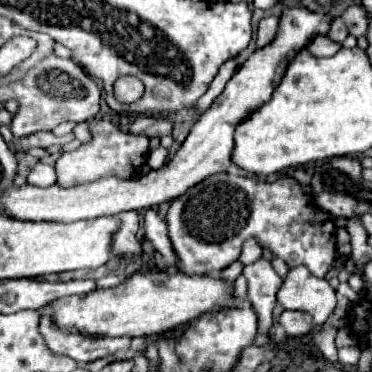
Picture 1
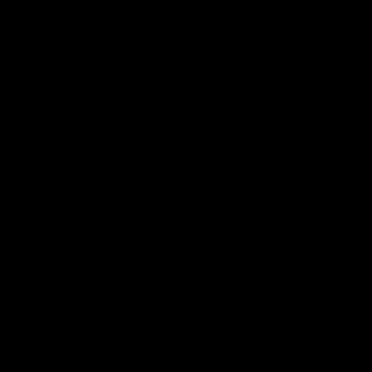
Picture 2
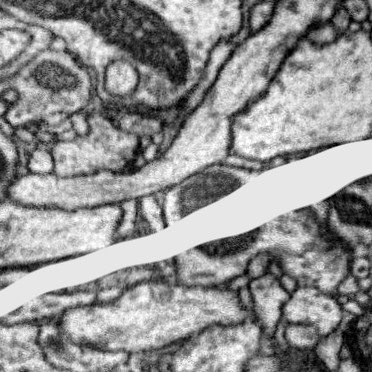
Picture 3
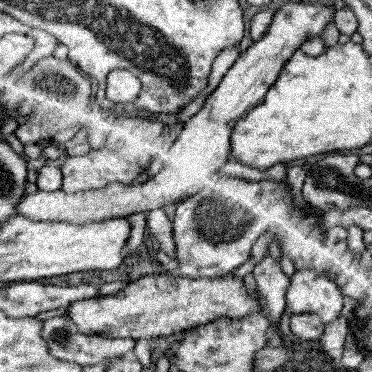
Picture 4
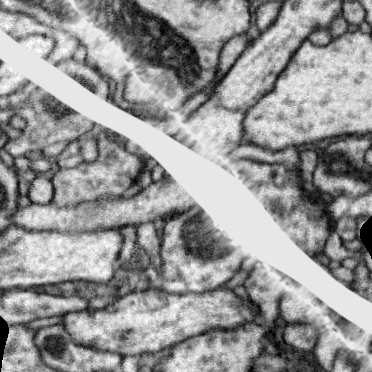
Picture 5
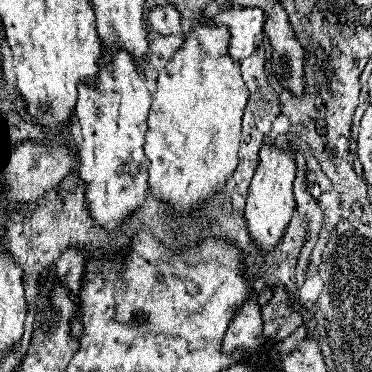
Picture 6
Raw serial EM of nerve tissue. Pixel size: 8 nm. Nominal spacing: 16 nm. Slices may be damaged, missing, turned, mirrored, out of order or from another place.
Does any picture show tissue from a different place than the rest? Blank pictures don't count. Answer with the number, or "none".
6

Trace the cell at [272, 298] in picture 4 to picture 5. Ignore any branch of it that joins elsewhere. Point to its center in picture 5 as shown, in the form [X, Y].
[263, 292]

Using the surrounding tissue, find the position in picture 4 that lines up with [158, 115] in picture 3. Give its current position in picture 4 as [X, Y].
[160, 118]

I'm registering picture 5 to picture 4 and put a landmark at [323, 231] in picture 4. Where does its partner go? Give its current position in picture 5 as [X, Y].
[332, 219]

